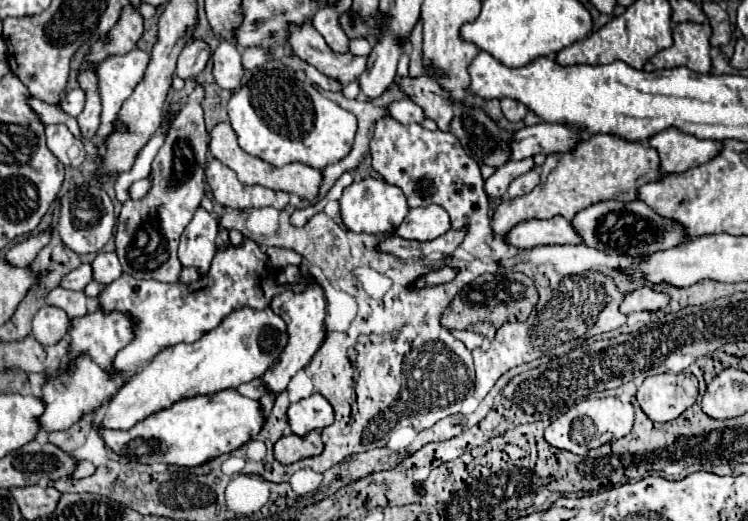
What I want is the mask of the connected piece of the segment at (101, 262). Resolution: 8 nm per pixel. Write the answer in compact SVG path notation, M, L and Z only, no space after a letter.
M98 252L92 262L92 270L94 270L94 280L100 284L110 284L122 274L122 266L114 252Z

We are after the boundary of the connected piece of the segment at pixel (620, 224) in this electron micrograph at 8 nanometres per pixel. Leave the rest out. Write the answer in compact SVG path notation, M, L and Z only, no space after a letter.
M640 200L598 202L578 212L570 222L572 222L572 228L580 234L584 246L596 248L602 252L610 248L618 254L628 254L628 256L648 256L658 250L670 250L672 246L678 246L680 242L688 240L688 232L684 230L684 226L680 226L680 222L662 218L646 202L640 202Z

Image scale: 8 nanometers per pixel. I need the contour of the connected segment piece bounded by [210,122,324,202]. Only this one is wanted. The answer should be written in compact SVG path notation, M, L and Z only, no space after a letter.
M228 122L224 124L218 124L214 126L214 130L210 132L210 154L220 160L222 164L226 164L228 168L232 168L236 174L238 174L238 180L246 186L252 186L252 184L260 184L260 186L266 186L270 190L282 190L282 192L292 192L292 194L298 194L302 200L314 200L318 196L318 190L320 190L320 184L322 184L322 172L316 170L316 168L310 168L306 164L300 164L300 162L292 162L292 164L286 164L282 168L276 168L256 156L250 156L248 152L244 152L238 144L238 138L236 138L236 132L232 130L232 126Z

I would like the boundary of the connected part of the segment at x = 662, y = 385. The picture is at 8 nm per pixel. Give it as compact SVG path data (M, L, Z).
M686 374L648 376L636 392L644 414L654 422L678 418L698 398L698 380Z

